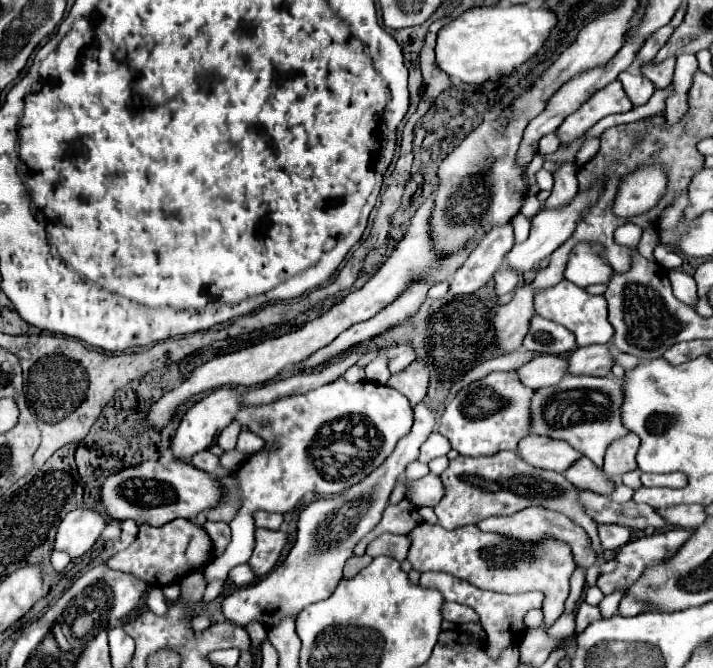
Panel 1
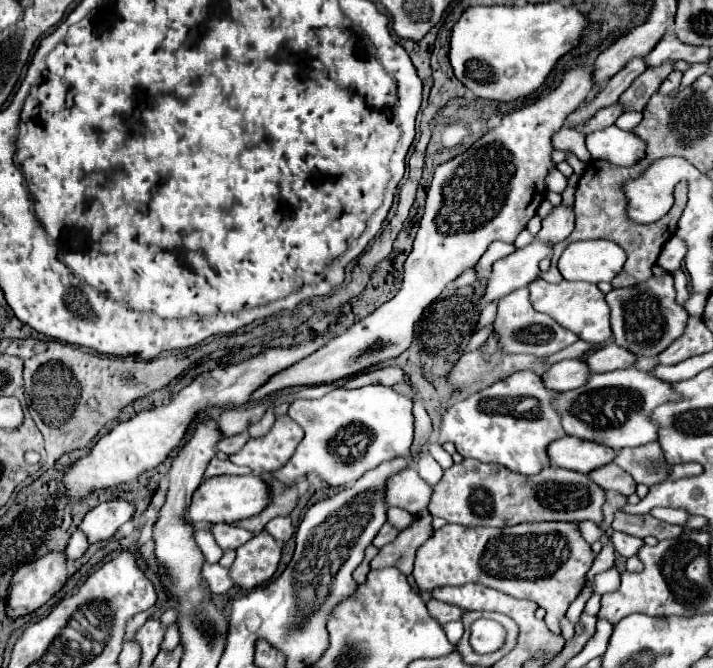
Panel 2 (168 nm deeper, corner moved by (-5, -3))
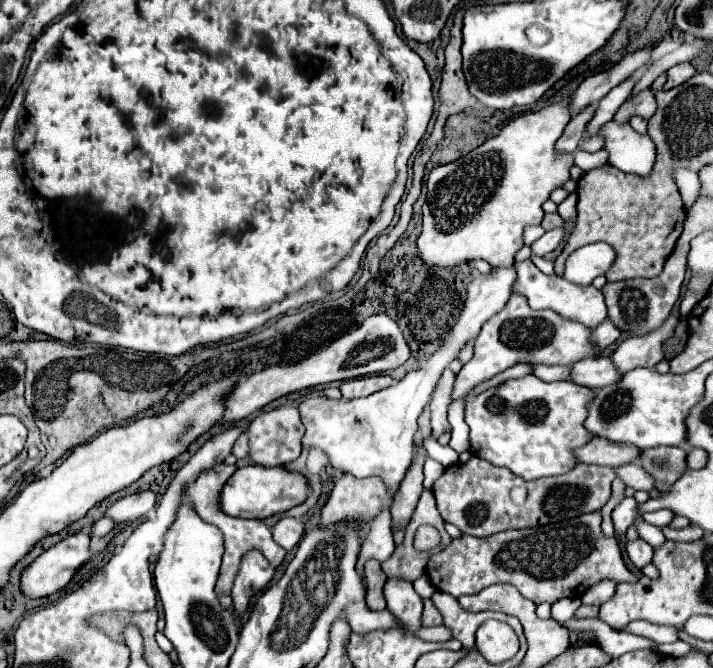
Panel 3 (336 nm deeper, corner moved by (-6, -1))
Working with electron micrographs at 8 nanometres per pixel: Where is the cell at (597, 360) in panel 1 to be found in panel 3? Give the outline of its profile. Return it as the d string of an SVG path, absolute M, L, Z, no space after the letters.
M676 311L669 316L659 330L649 332L647 336L635 336L621 342L611 356L619 372L623 374L633 368L653 368L657 362L661 362L663 360L661 344L667 336L671 336L671 330L676 326L679 316L680 312Z

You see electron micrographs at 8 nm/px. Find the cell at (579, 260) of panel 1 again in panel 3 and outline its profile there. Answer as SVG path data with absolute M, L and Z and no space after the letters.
M587 244L569 256L563 278L579 286L589 286L597 276L603 276L611 268L613 260L615 250L609 244Z

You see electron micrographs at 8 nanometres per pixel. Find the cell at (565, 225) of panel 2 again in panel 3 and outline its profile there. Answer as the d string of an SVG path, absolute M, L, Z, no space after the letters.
M549 230L531 246L531 250L535 256L545 256L553 252L561 244L561 240L563 240L563 230Z

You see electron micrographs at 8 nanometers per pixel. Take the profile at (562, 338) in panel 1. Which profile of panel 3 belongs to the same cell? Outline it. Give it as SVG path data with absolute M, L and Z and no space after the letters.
M513 294L507 300L505 308L483 326L479 338L475 340L475 356L457 374L451 396L453 400L465 398L475 386L491 380L499 372L519 362L547 364L547 366L555 366L555 364L571 366L589 356L597 356L595 344L591 342L591 328L583 326L581 322L567 320L553 310L531 310L525 296Z

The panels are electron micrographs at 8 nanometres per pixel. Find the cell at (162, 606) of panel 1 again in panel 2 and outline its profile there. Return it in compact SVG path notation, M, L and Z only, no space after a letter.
M170 624L170 628L166 630L166 636L164 636L164 642L162 642L162 650L174 650L180 642L180 630L178 630L178 624Z

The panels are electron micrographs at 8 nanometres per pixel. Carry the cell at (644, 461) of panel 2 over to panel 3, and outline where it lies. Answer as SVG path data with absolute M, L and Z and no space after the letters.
M659 446L659 448L643 450L641 458L639 458L639 464L655 478L657 490L667 492L687 470L685 458L687 458L685 448Z

